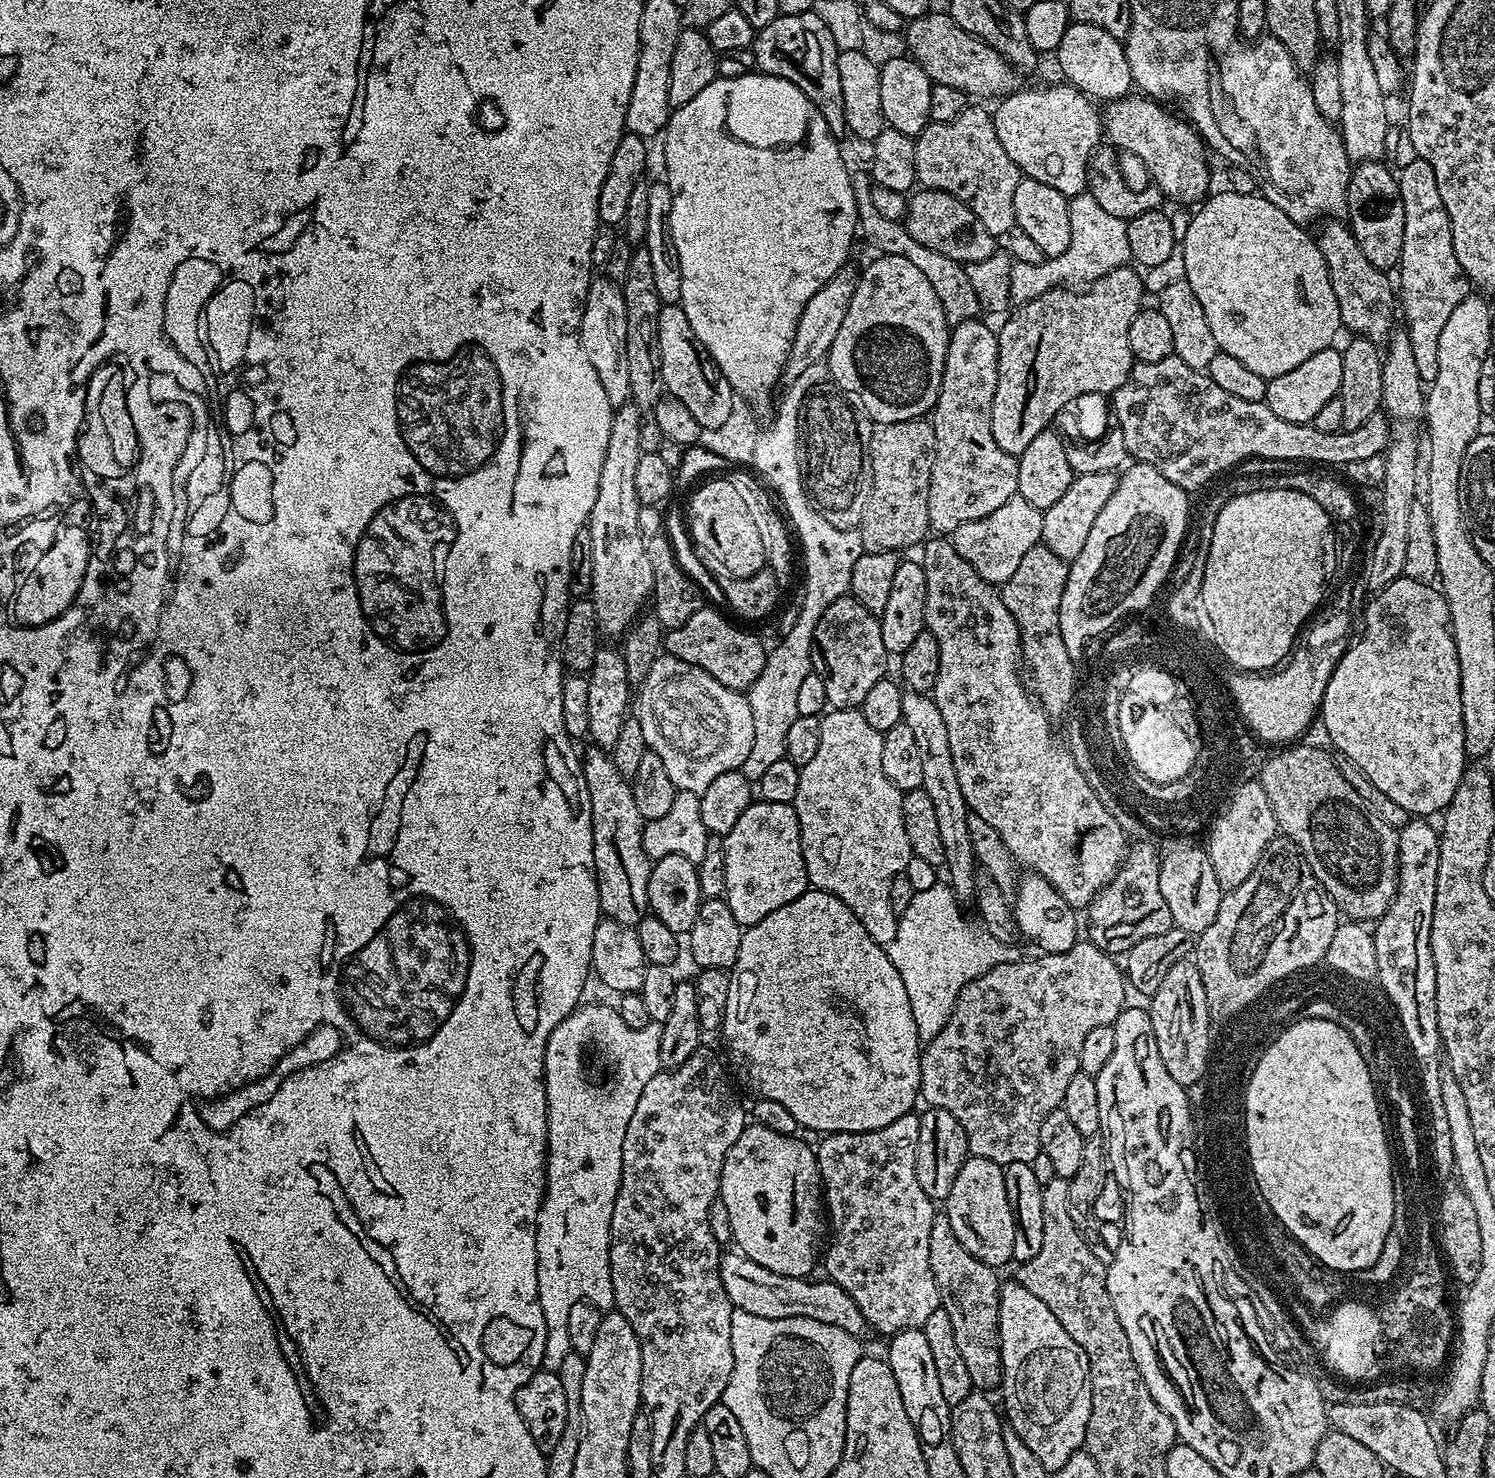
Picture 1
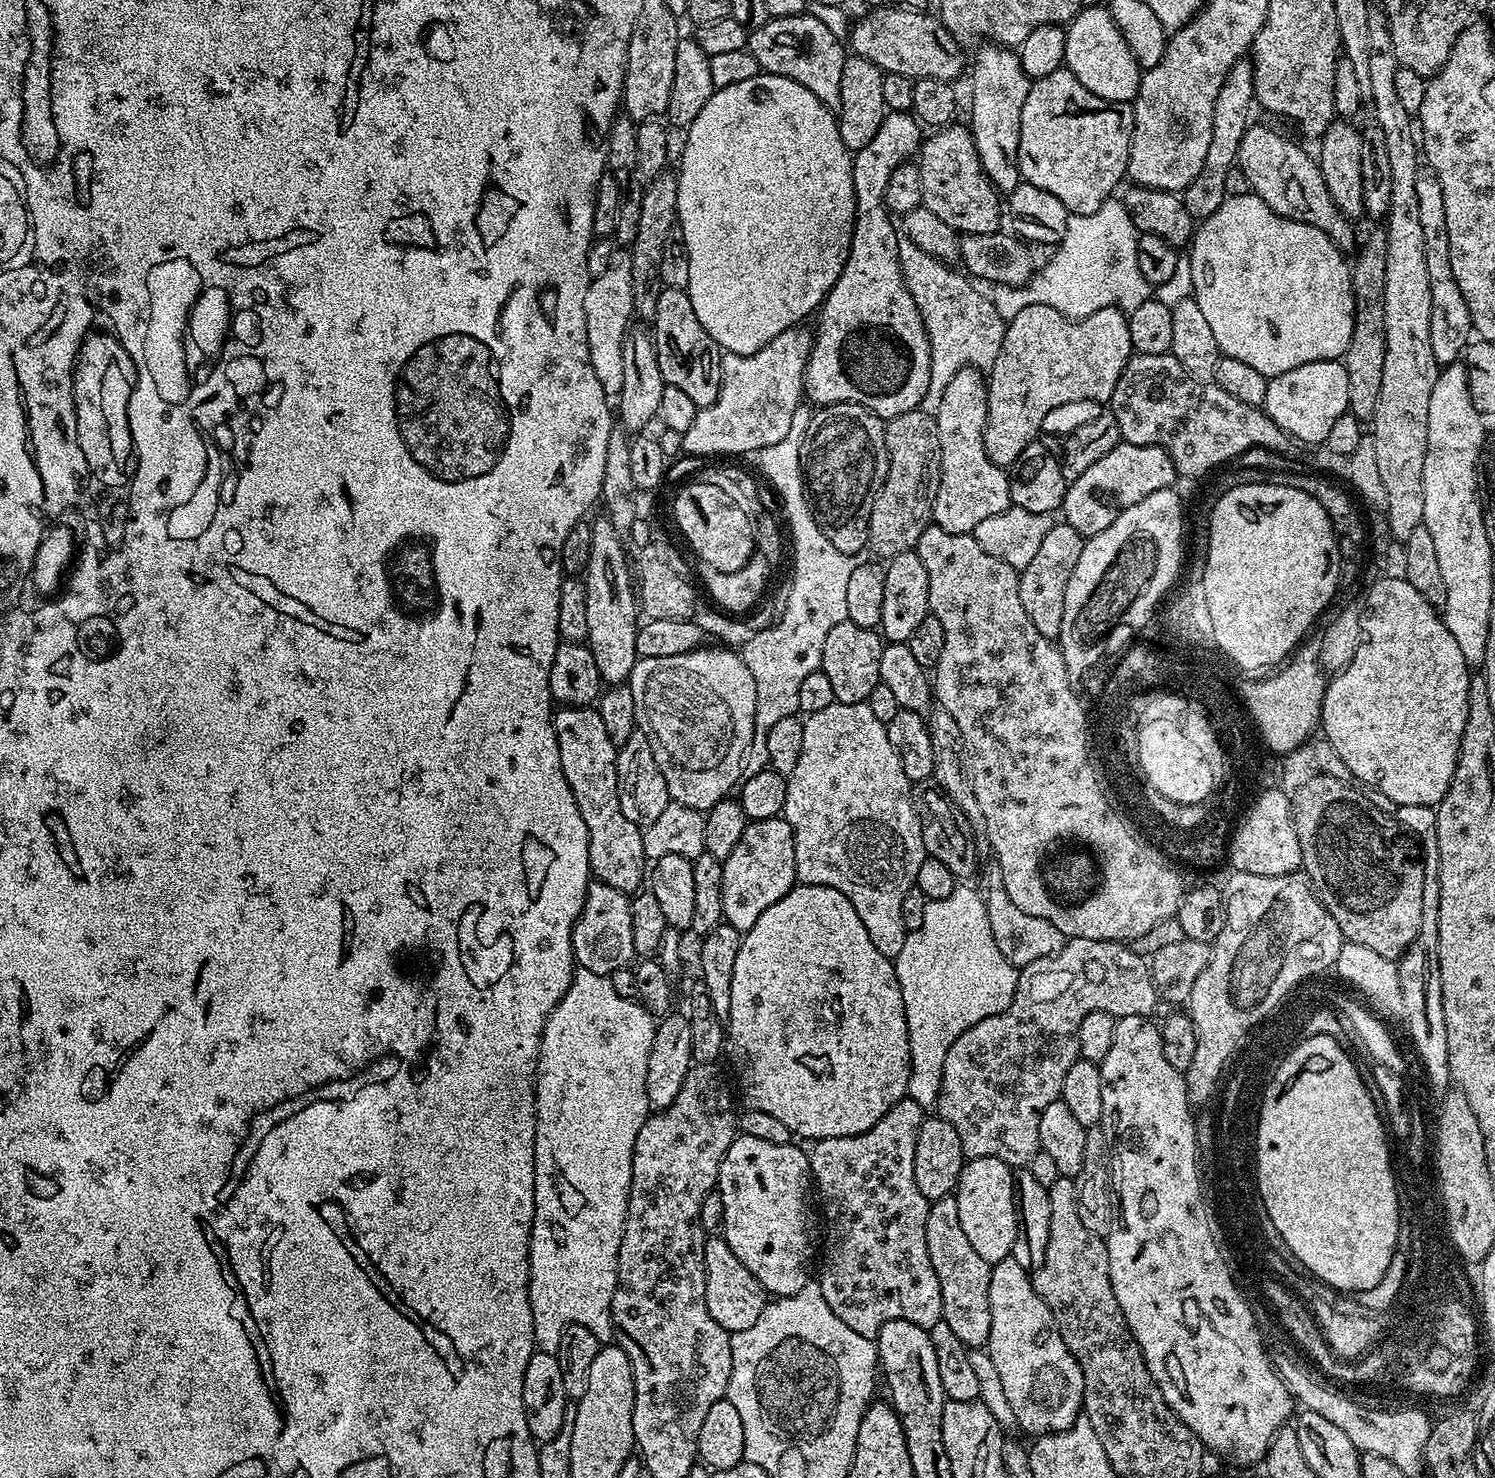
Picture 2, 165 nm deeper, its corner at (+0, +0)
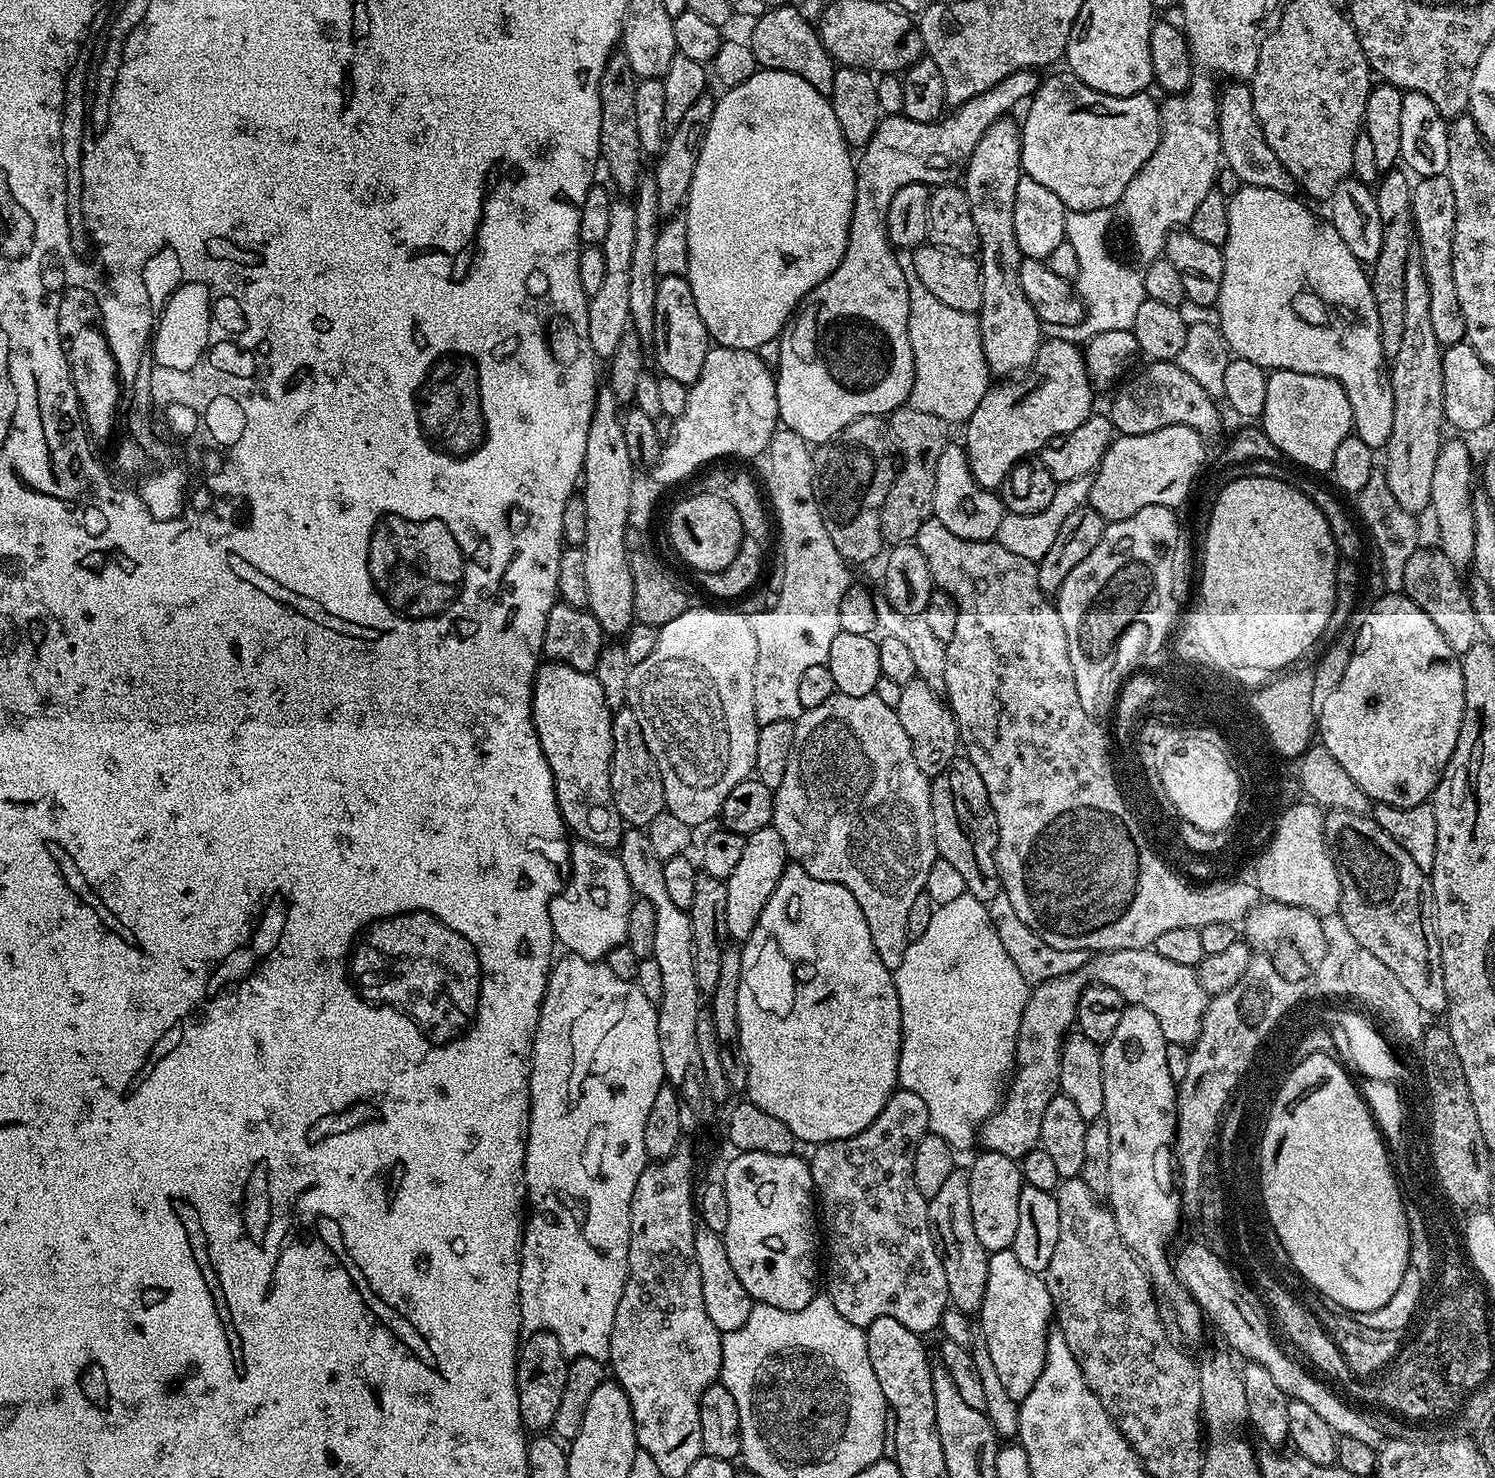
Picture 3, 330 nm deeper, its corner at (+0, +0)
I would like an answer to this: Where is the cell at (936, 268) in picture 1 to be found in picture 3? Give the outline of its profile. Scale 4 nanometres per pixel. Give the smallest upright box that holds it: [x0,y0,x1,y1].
[898,251,990,425]

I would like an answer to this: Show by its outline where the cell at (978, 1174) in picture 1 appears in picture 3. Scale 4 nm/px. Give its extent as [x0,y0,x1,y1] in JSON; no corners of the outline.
[968,1151,1025,1254]

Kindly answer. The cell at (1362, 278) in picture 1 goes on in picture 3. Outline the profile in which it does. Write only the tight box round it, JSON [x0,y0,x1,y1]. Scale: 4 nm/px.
[1216,82,1294,193]

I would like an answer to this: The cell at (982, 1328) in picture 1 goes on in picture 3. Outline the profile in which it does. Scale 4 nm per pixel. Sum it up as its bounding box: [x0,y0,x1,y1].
[927,1167,989,1314]

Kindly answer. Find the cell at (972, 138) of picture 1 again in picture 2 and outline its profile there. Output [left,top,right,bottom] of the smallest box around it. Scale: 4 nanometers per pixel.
[918,122,1002,234]

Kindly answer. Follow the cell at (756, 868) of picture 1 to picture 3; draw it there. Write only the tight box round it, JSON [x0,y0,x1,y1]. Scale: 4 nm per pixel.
[726,826,786,942]

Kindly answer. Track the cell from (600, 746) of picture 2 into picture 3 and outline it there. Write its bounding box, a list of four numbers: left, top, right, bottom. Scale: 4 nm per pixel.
[532,662,625,850]

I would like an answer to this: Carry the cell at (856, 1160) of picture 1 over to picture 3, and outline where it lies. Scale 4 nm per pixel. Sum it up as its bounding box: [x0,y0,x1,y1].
[810,1087,950,1334]

